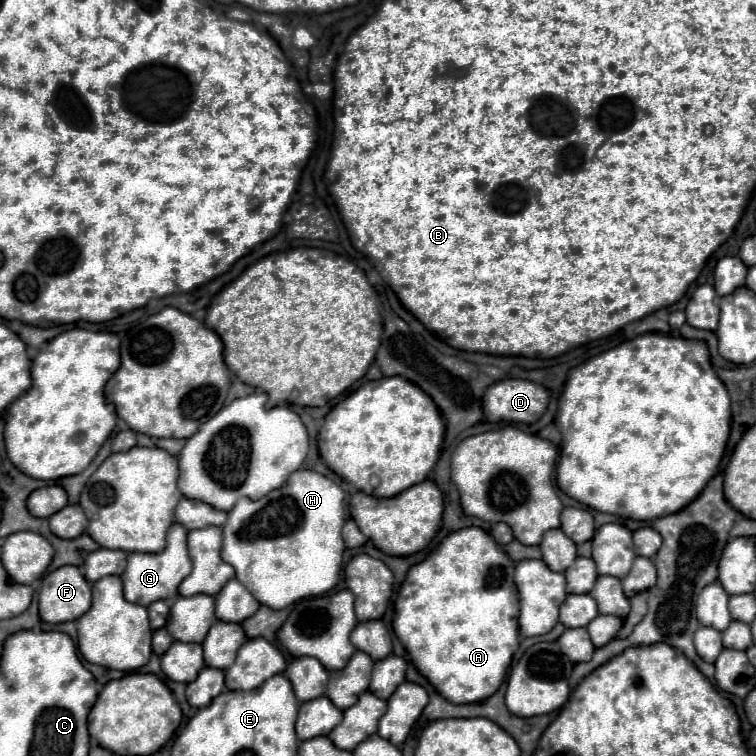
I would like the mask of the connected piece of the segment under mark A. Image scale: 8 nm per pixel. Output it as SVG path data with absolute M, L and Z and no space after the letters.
M467 527L467 529L459 529L455 533L449 533L429 557L425 557L421 563L413 565L409 569L401 589L399 589L399 595L395 599L393 631L395 631L397 639L403 643L403 647L407 650L413 665L417 667L417 671L423 677L427 677L427 681L451 703L477 703L477 701L483 701L483 699L491 697L505 679L505 673L507 673L507 667L513 659L513 653L519 647L519 623L517 623L517 619L519 619L519 591L515 587L513 573L515 573L515 563L507 557L503 547L499 547L499 543L495 543L495 539L491 539L491 535L487 531L483 531L481 527Z

